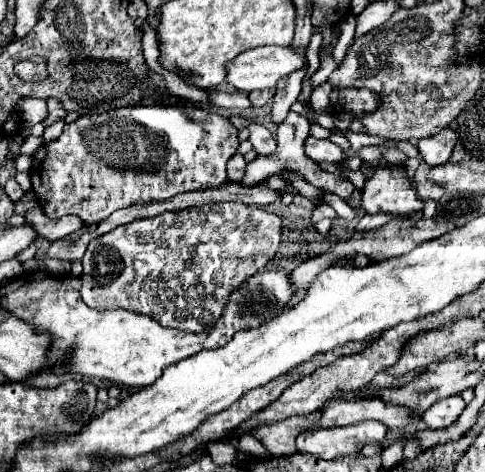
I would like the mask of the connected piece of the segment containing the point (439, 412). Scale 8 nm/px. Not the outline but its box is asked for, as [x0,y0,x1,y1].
[421,397,465,429]

